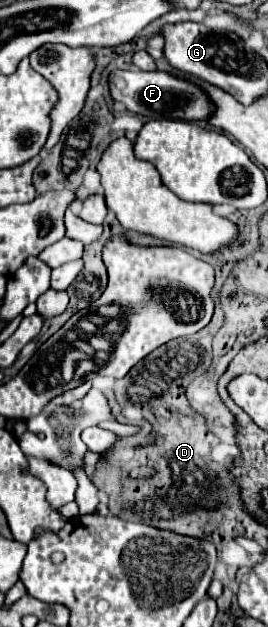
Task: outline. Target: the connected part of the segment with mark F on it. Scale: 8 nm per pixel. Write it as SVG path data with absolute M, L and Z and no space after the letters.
M118 69L110 73L108 85L110 85L110 95L114 101L122 101L128 111L136 115L144 115L148 119L164 117L164 119L198 121L198 119L208 119L214 109L206 93L200 87L164 71L148 73L148 71L138 71L138 69L128 69L128 71Z

